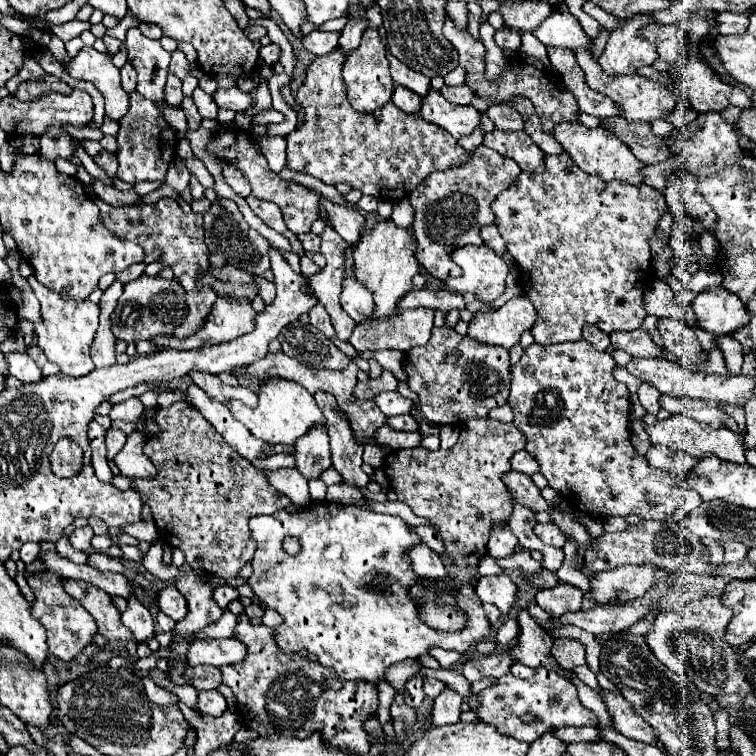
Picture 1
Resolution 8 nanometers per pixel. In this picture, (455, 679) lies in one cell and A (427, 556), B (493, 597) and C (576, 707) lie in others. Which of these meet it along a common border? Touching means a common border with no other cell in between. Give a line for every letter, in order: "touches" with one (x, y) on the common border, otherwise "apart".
A: apart
B: apart
C: touches (478, 701)

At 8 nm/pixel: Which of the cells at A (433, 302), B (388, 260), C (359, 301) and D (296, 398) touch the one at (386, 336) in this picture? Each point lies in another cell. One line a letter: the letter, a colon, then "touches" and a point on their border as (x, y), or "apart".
A: touches (417, 307)
B: touches (385, 317)
C: touches (363, 322)
D: apart

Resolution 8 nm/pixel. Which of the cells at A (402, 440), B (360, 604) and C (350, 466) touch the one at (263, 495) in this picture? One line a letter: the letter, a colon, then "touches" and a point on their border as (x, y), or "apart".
A: apart
B: touches (251, 532)
C: apart

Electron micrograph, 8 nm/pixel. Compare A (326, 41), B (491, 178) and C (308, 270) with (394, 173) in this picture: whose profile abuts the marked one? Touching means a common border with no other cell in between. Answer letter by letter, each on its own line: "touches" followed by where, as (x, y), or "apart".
A: touches (327, 53)
B: touches (439, 170)
C: apart

